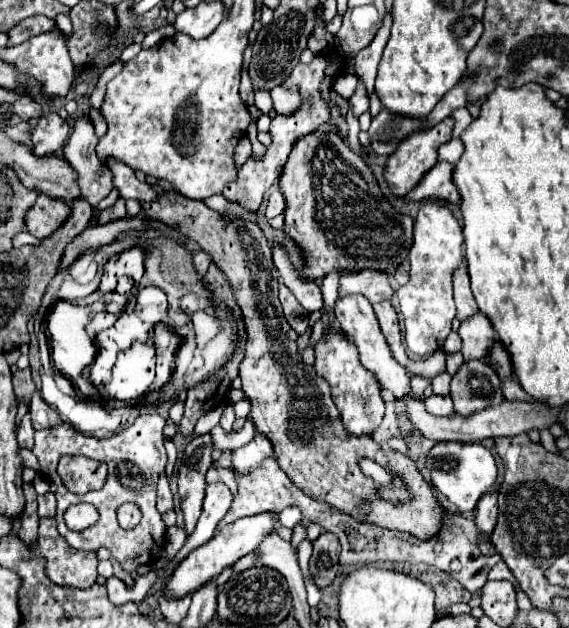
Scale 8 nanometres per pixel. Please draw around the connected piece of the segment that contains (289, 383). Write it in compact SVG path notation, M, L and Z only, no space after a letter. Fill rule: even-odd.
M165 192L159 196L159 202L151 202L151 206L143 204L143 212L149 218L173 226L187 238L195 240L203 252L209 254L211 262L225 274L247 332L245 358L239 364L239 378L243 382L241 390L251 402L249 418L253 420L257 434L263 434L273 444L273 456L291 482L313 500L325 502L331 508L367 524L407 532L425 540L435 538L441 532L445 510L439 504L431 482L421 476L409 456L379 448L379 444L367 434L355 436L347 432L343 428L341 414L331 400L329 384L315 372L315 366L307 366L301 360L297 350L299 334L291 330L283 316L277 298L279 282L271 260L271 246L267 244L261 228L251 220L237 220L227 226L215 210L177 192ZM361 458L369 458L383 466L393 478L401 478L409 490L409 500L401 504L383 500L379 496L379 486L361 472ZM363 502L371 504L365 518L361 518L359 510Z

